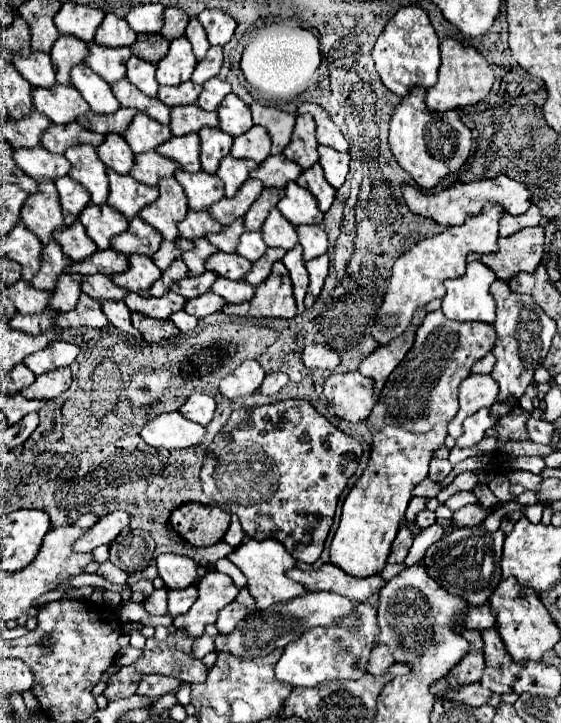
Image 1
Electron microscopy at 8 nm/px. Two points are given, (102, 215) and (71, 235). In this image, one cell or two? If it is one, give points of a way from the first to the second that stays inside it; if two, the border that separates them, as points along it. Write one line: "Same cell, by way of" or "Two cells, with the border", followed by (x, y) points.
Two cells, with the border (78, 221), (80, 221), (84, 225), (84, 228), (86, 229), (86, 234), (88, 234), (88, 236), (94, 241), (94, 244), (98, 246), (98, 249)

